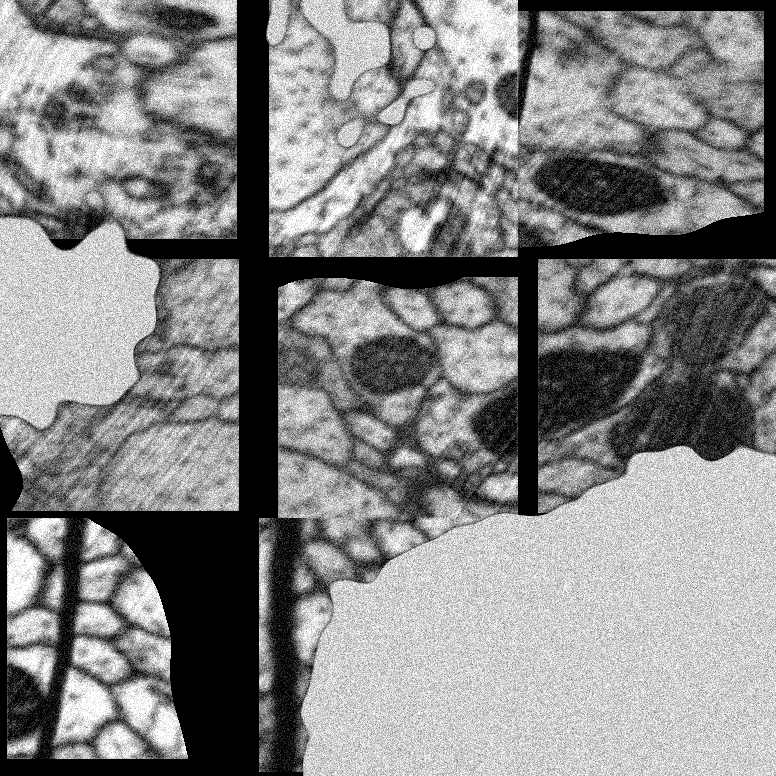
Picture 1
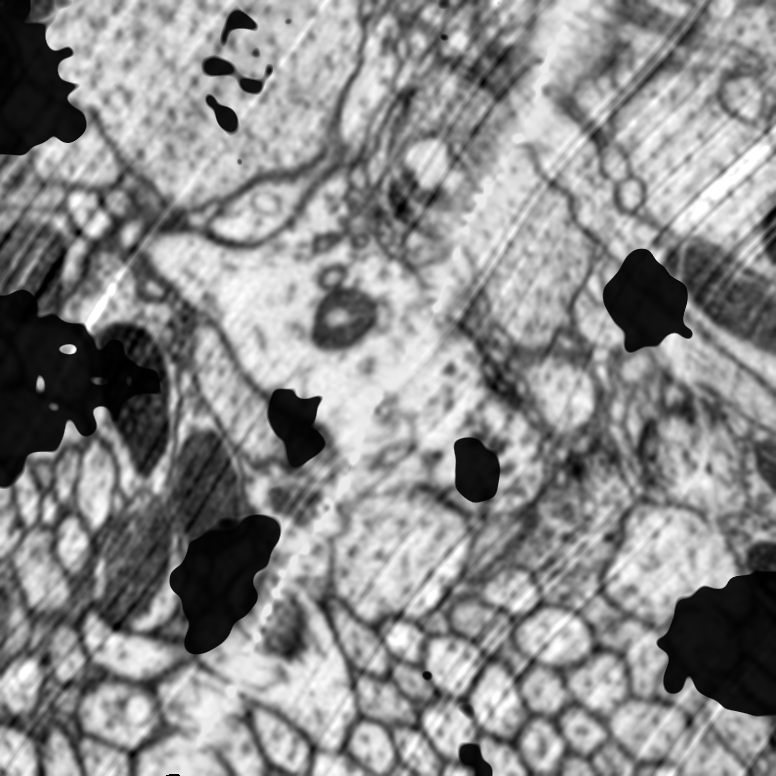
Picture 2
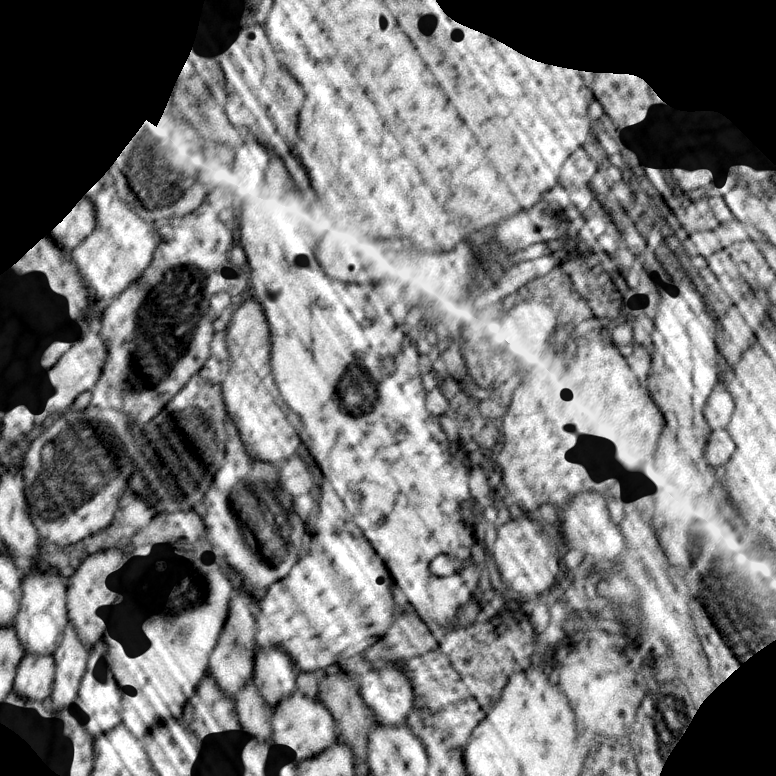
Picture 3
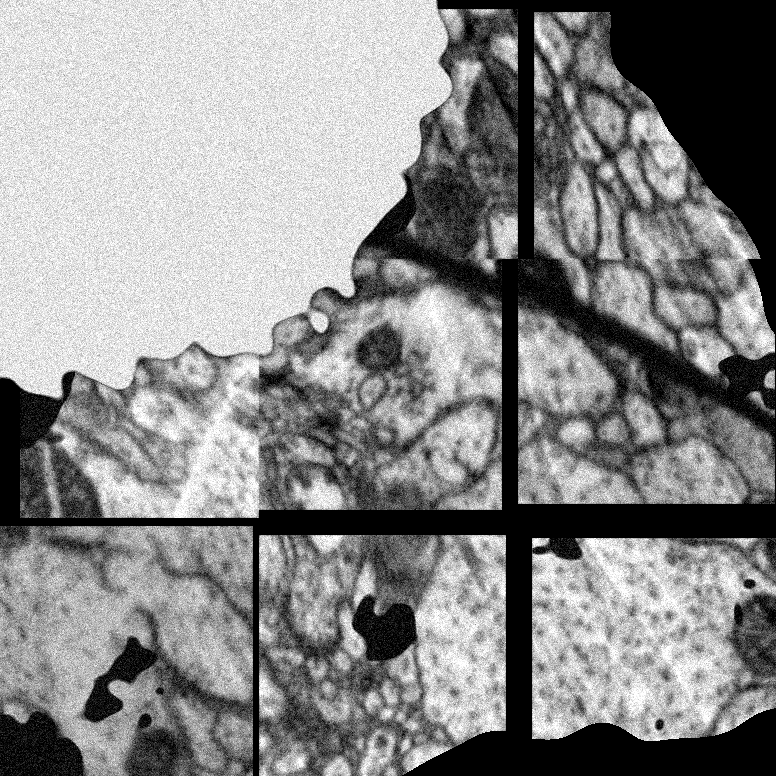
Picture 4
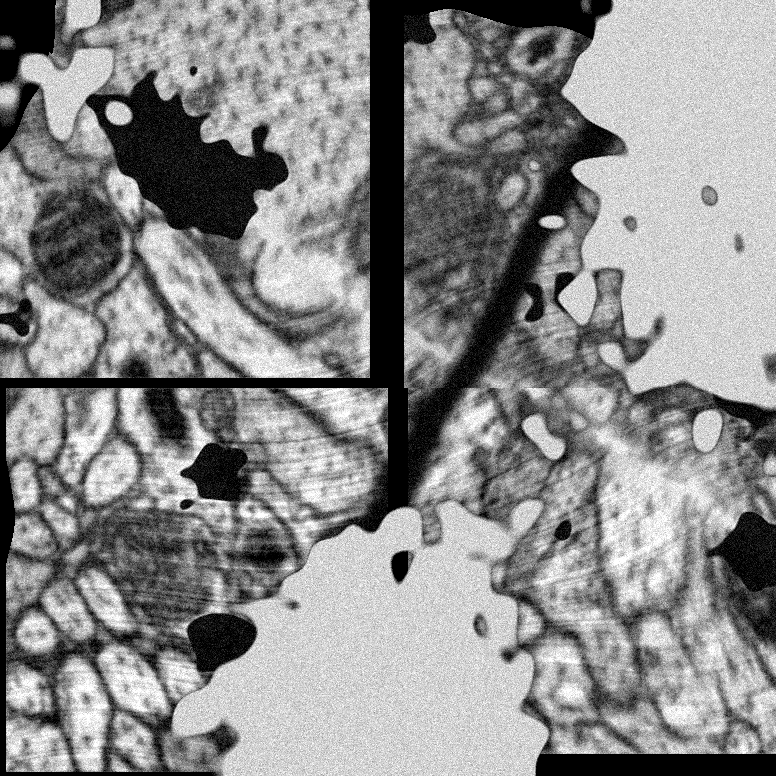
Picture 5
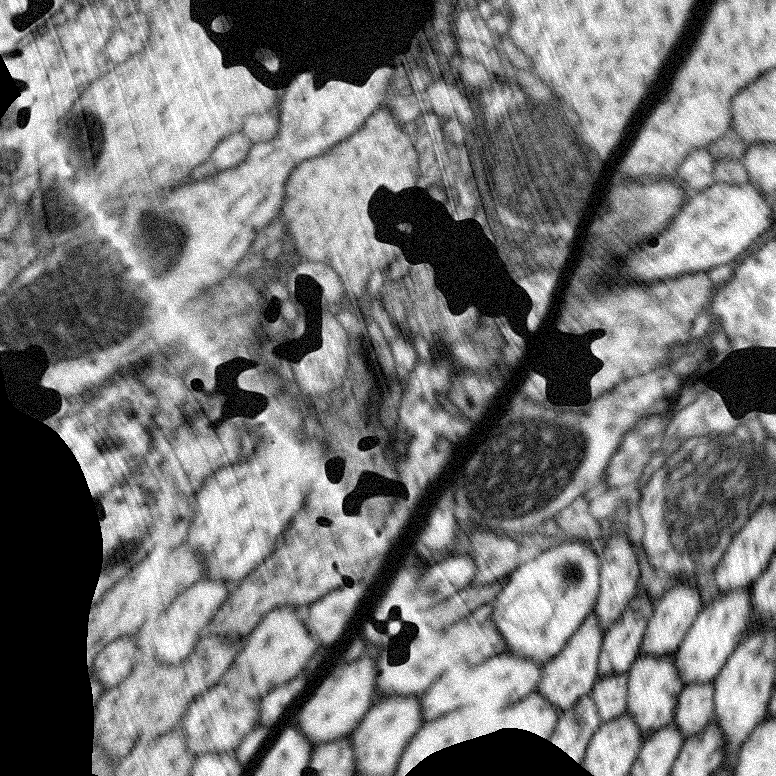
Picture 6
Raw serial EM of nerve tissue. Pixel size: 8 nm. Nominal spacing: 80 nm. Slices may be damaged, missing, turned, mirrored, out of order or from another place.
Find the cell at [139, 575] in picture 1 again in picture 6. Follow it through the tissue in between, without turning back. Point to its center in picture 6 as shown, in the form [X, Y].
[614, 748]

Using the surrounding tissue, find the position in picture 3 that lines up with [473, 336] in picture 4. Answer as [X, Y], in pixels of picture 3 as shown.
[297, 312]

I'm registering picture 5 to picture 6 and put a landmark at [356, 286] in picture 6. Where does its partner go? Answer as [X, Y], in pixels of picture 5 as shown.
[552, 341]

